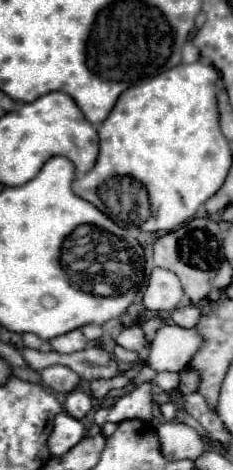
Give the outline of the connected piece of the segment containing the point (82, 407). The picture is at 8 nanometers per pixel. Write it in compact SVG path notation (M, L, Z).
M71 390L65 400L65 412L73 418L83 418L93 408L93 396L83 390Z

